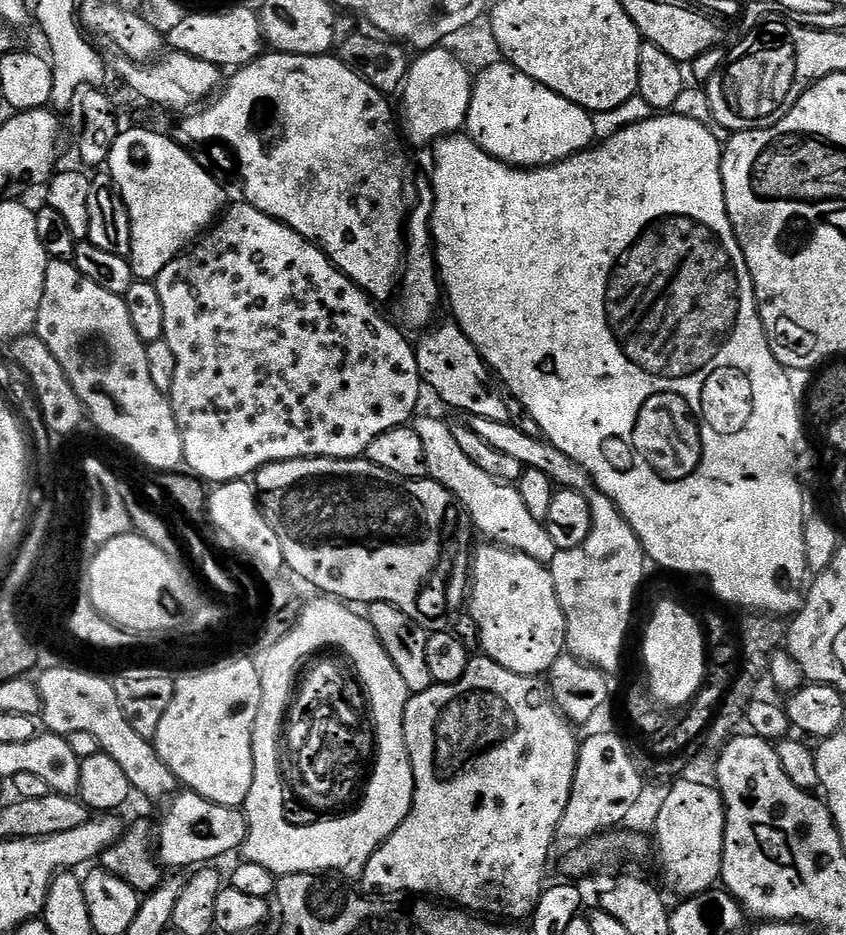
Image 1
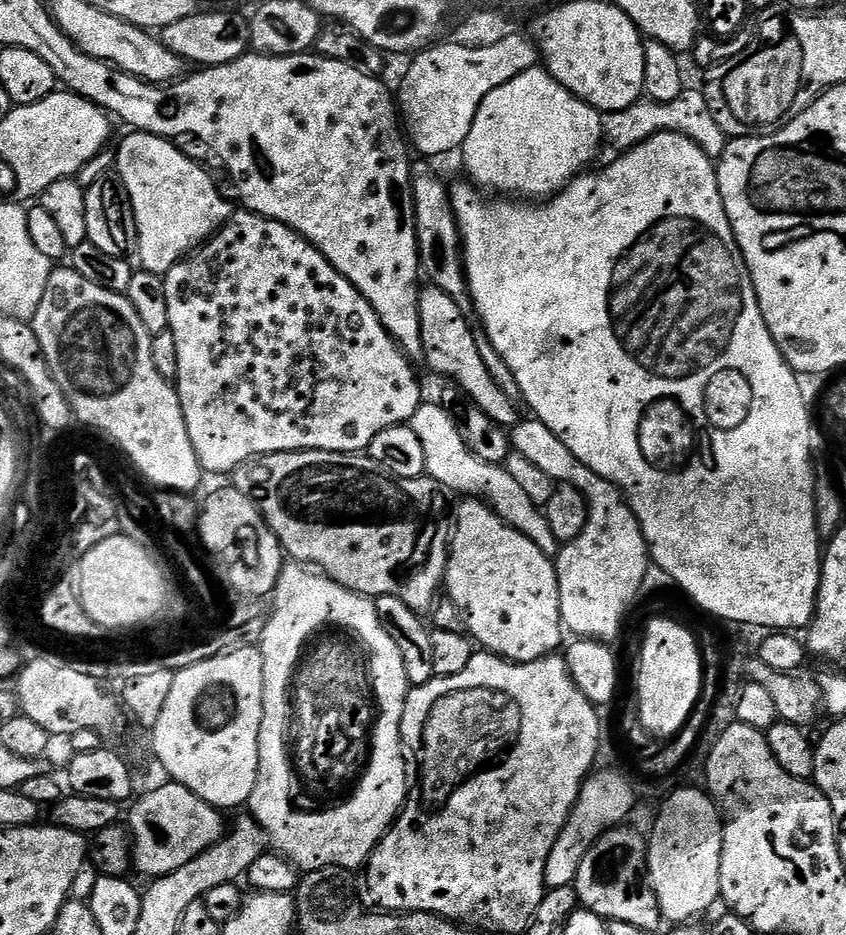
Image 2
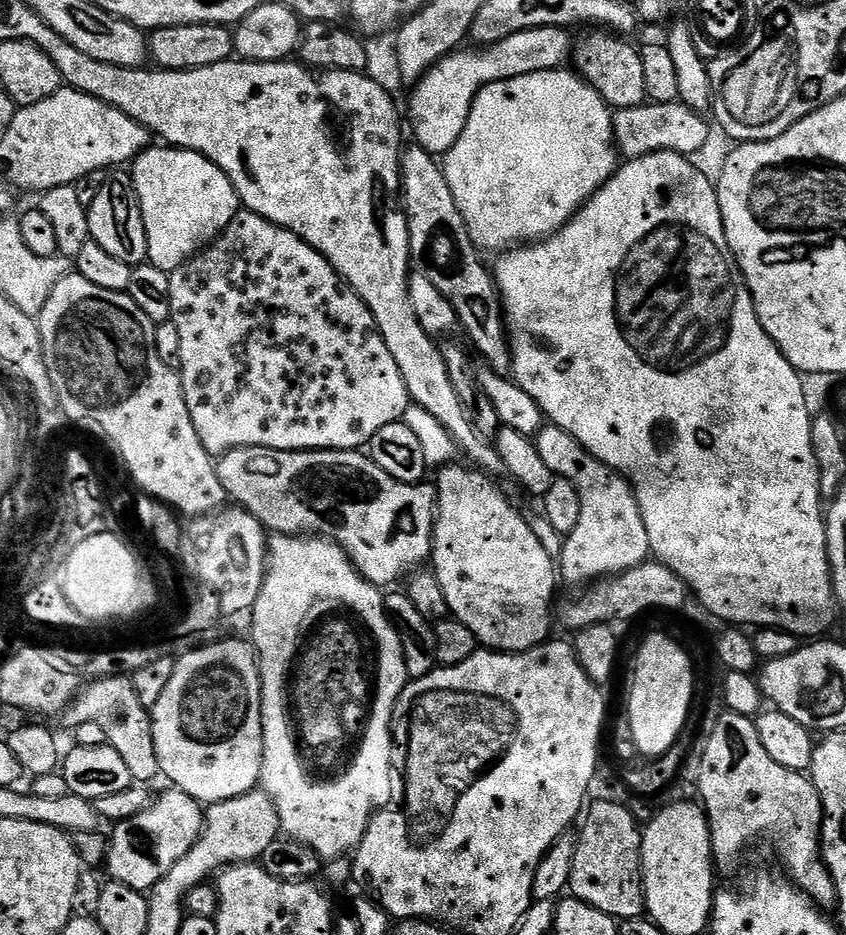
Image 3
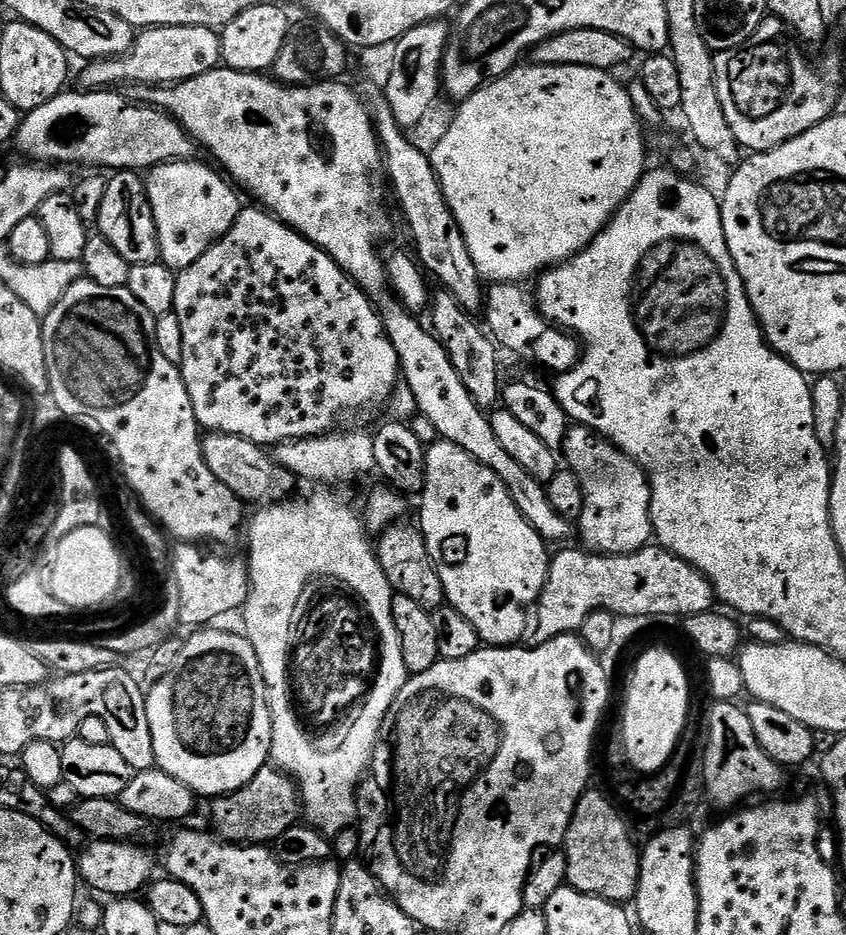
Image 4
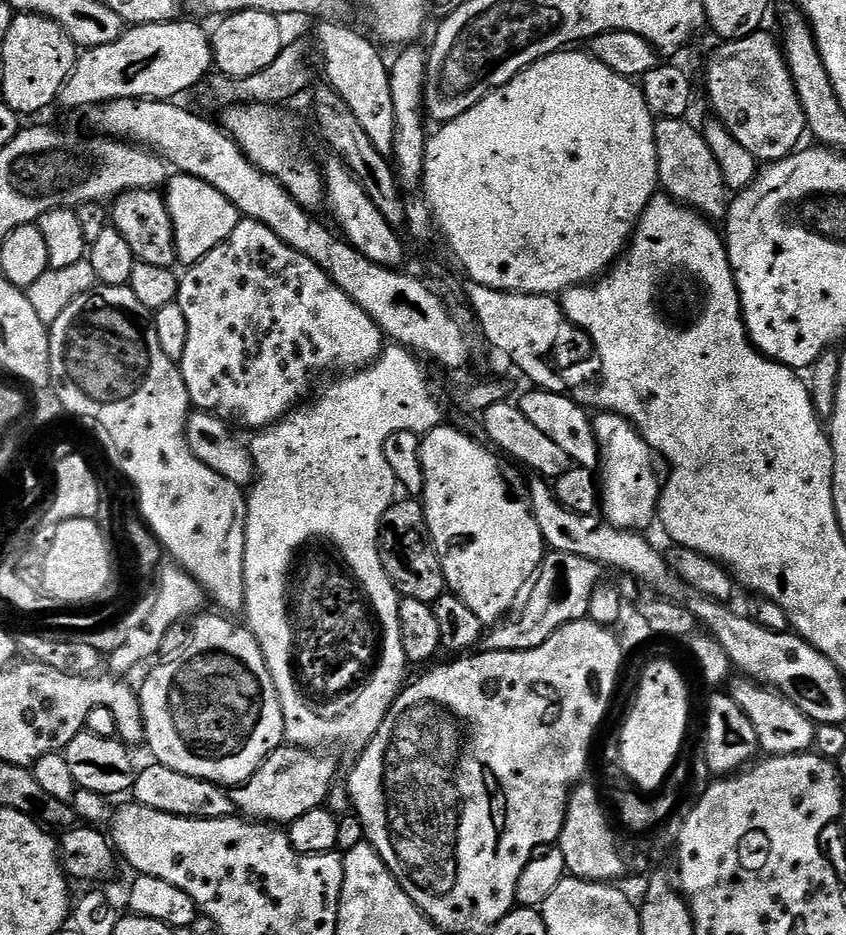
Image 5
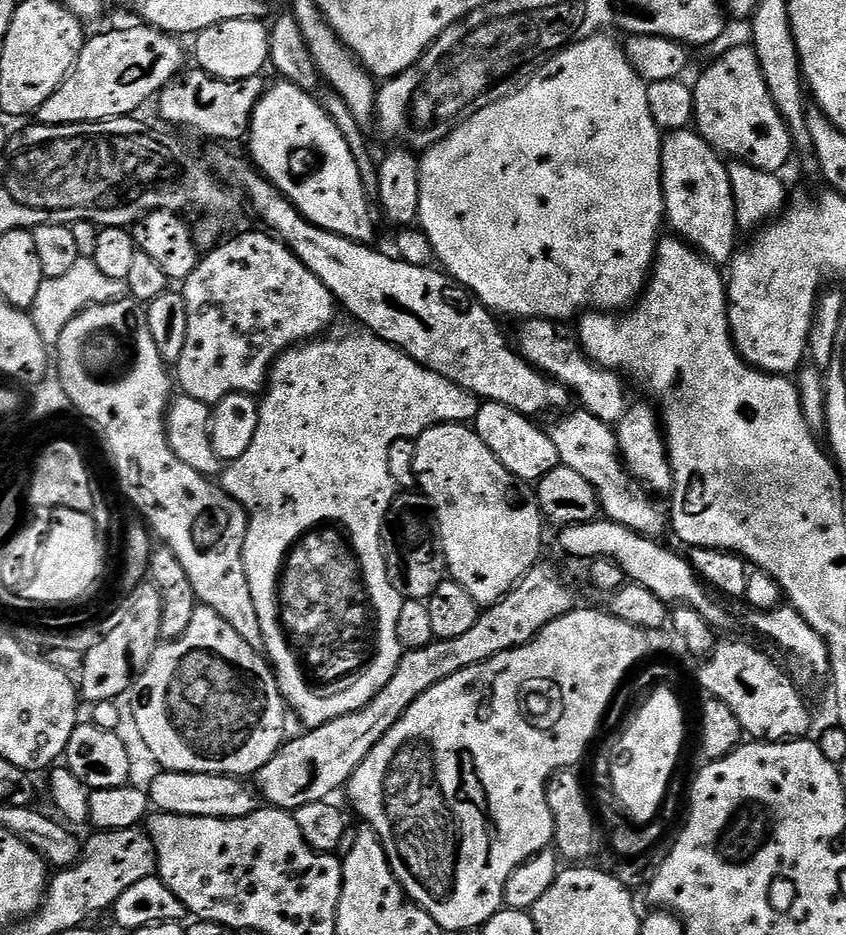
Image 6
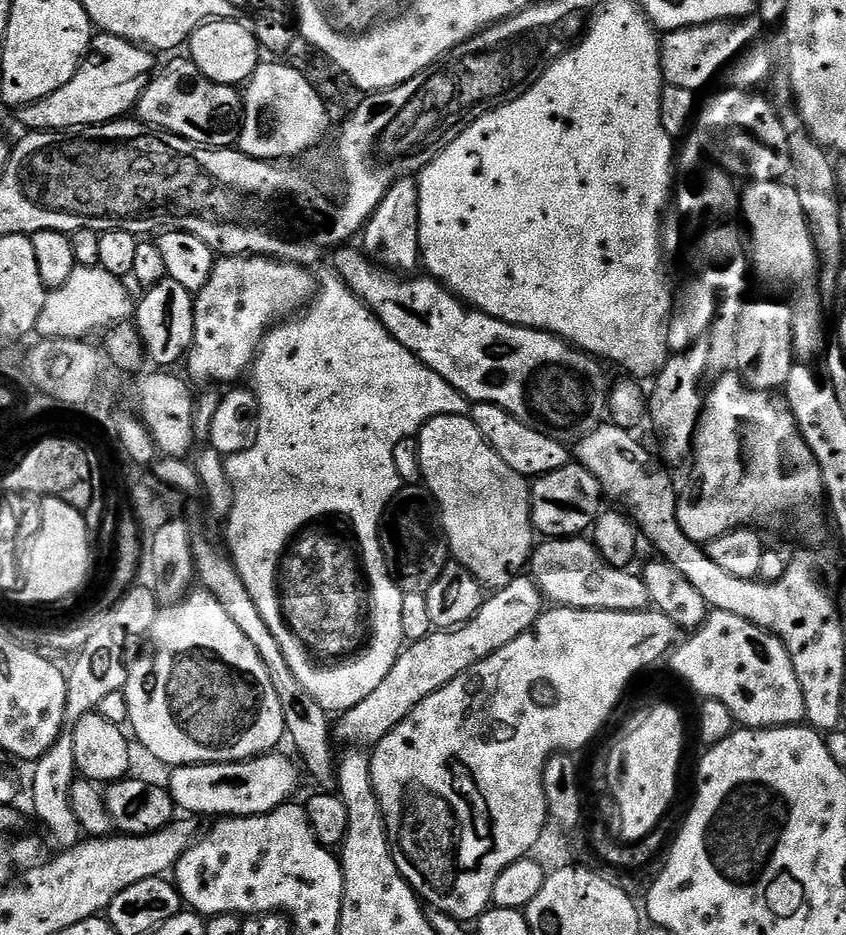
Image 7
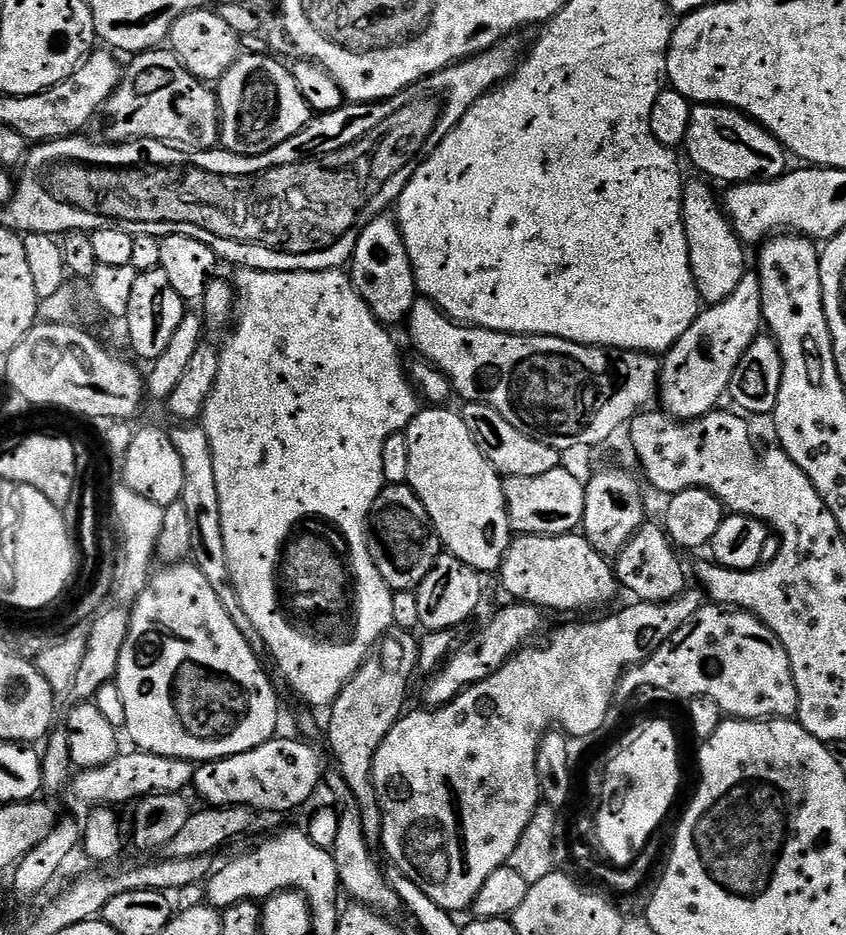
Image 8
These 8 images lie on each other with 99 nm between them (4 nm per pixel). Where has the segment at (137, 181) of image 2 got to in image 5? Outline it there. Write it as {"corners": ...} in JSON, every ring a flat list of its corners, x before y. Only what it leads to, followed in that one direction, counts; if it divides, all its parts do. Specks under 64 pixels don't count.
{"corners":[[173,175,166,185,163,197,168,204,168,213,174,226,176,258,184,266,194,265,206,258,206,254,210,254,214,246,234,234,234,226,238,226,242,219,240,211,234,206,234,202,230,202,230,198,218,194,214,186,193,176]]}

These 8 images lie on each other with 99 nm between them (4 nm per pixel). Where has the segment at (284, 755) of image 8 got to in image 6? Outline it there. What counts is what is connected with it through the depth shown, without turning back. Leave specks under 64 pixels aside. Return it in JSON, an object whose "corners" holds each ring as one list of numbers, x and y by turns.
{"corners":[[160,770,157,773,152,780,152,785,147,785,146,788,151,807,156,812,229,820,230,818,249,816,258,807,257,789,247,779,239,776,167,770]]}

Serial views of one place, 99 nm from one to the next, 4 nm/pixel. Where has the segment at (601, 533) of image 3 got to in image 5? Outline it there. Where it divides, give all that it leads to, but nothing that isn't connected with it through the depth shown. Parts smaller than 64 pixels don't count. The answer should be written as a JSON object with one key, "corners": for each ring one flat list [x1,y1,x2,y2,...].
{"corners":[[601,411,591,417,592,430,596,439,600,463,598,465,598,487,602,501,602,515,616,528,625,528,628,532,643,533,658,516,661,477,656,477,656,468,652,465,654,453,651,446,640,437,640,431,631,420,619,416,617,412]]}

